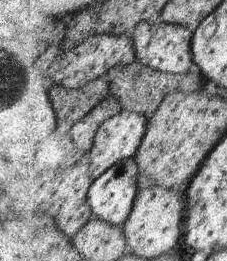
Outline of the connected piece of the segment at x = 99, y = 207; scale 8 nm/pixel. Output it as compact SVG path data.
M133 158L119 162L107 174L102 175L98 180L94 180L87 199L94 209L96 218L125 227L129 218L132 217L140 190L140 163L136 158Z

